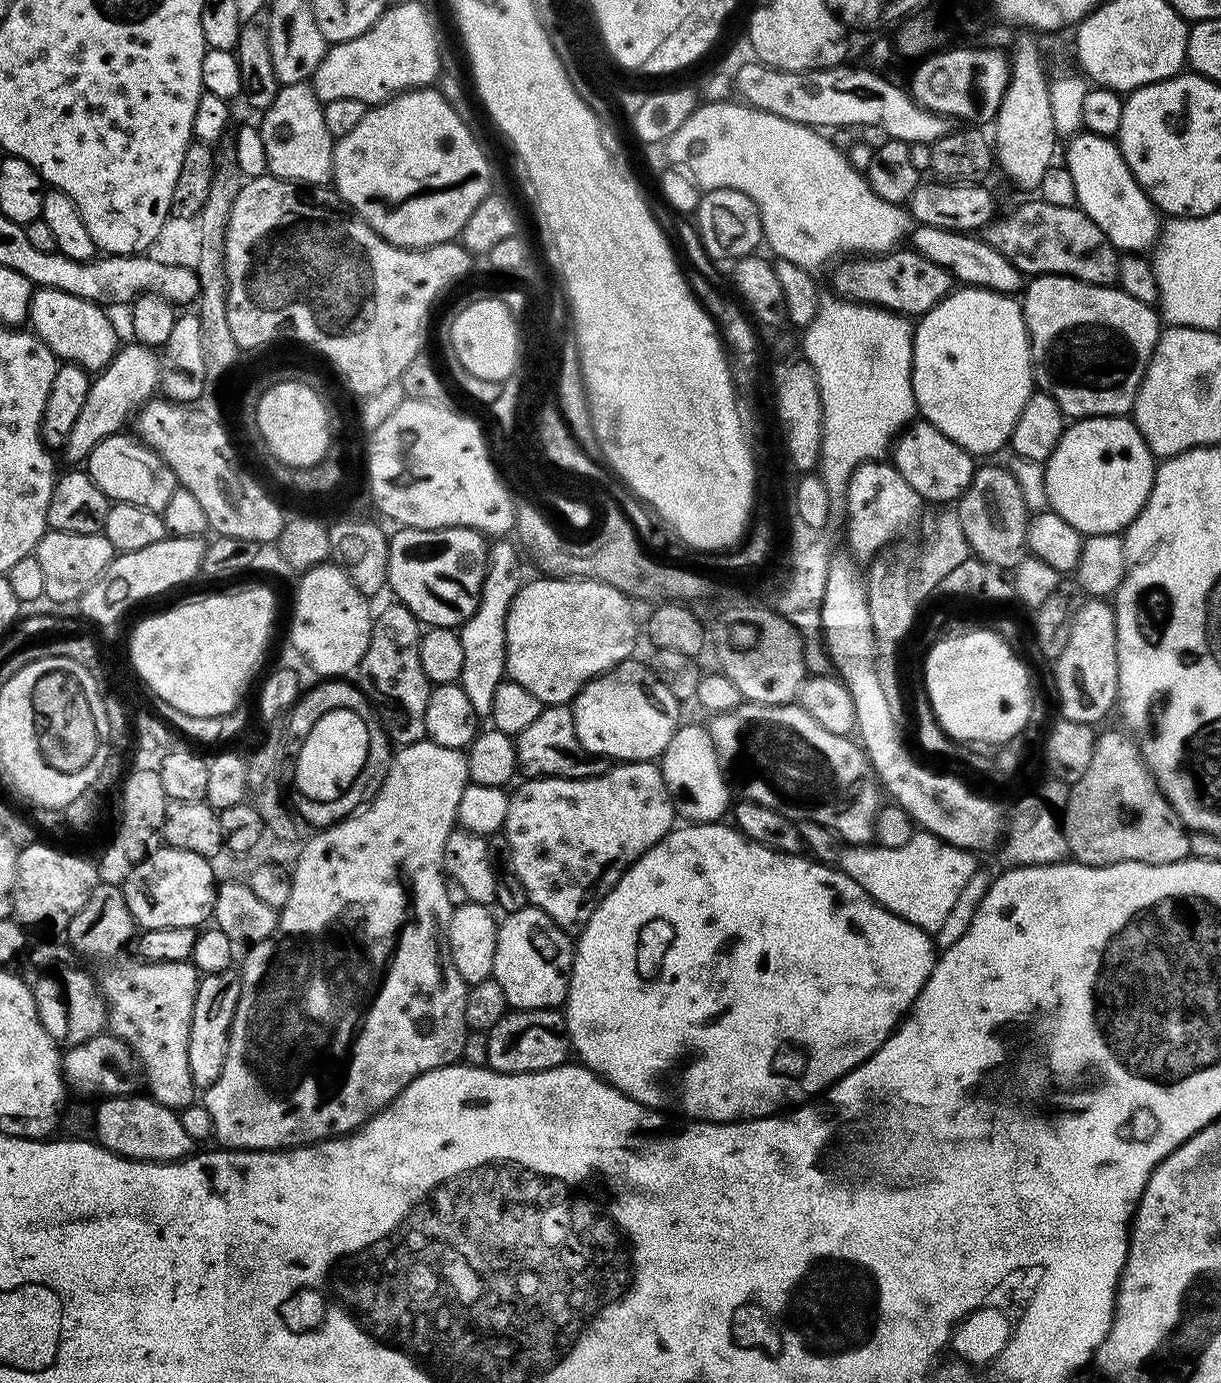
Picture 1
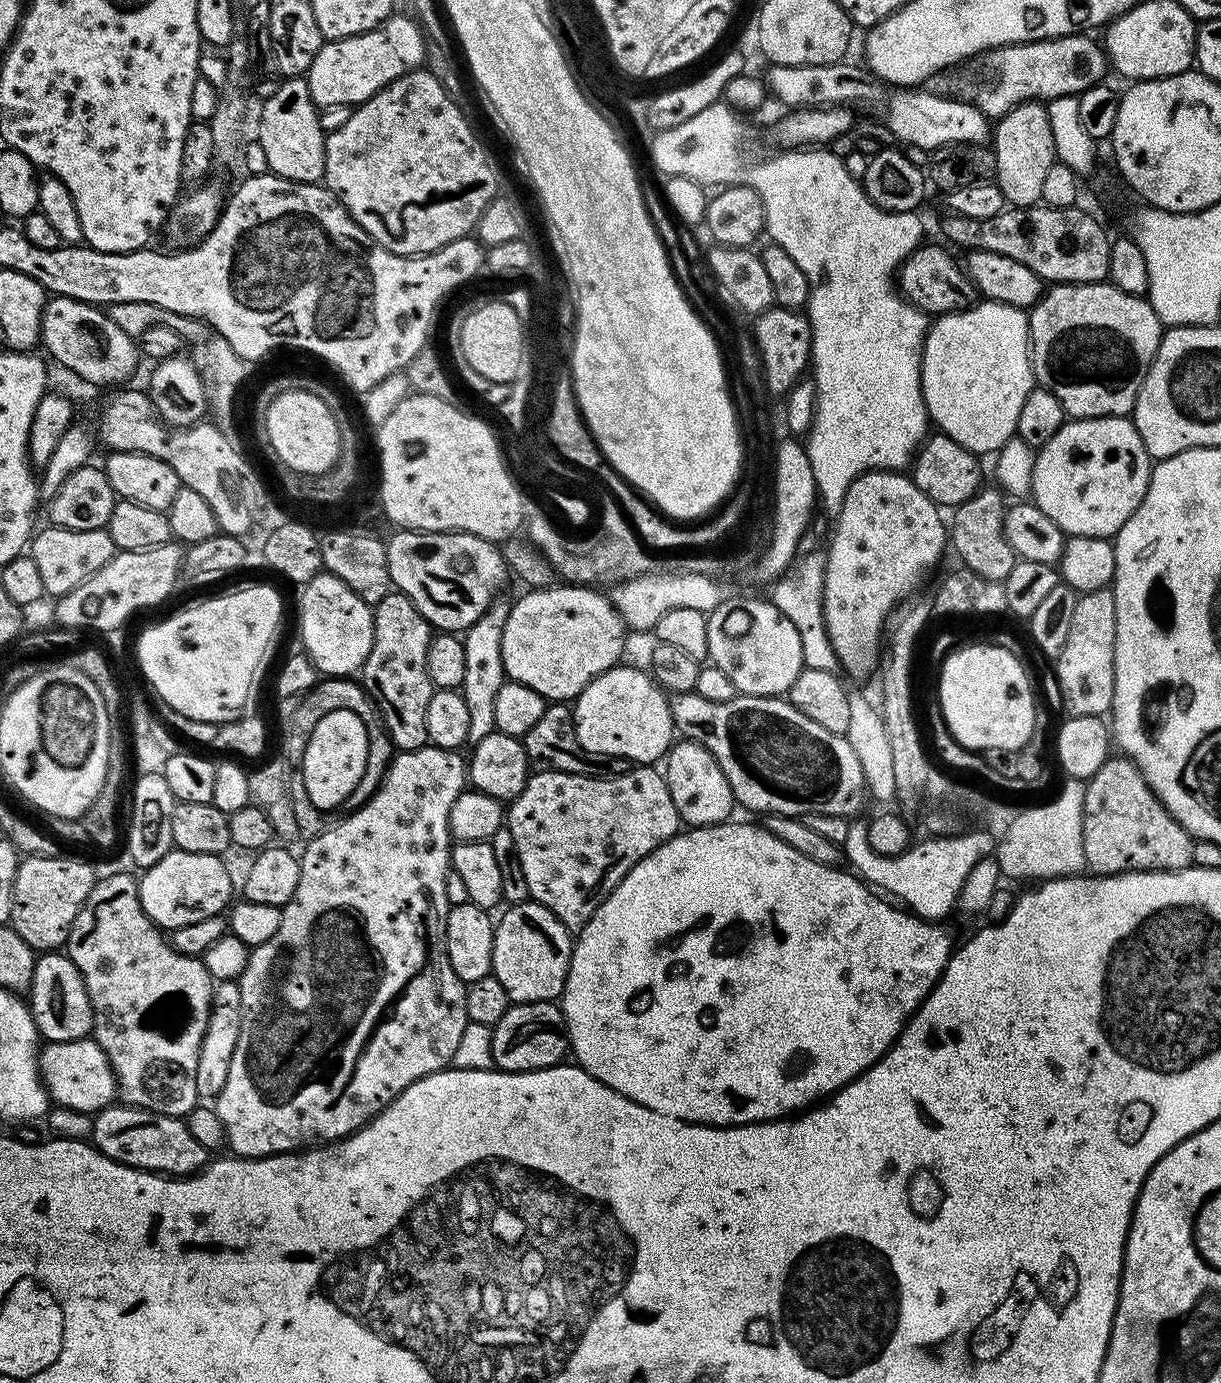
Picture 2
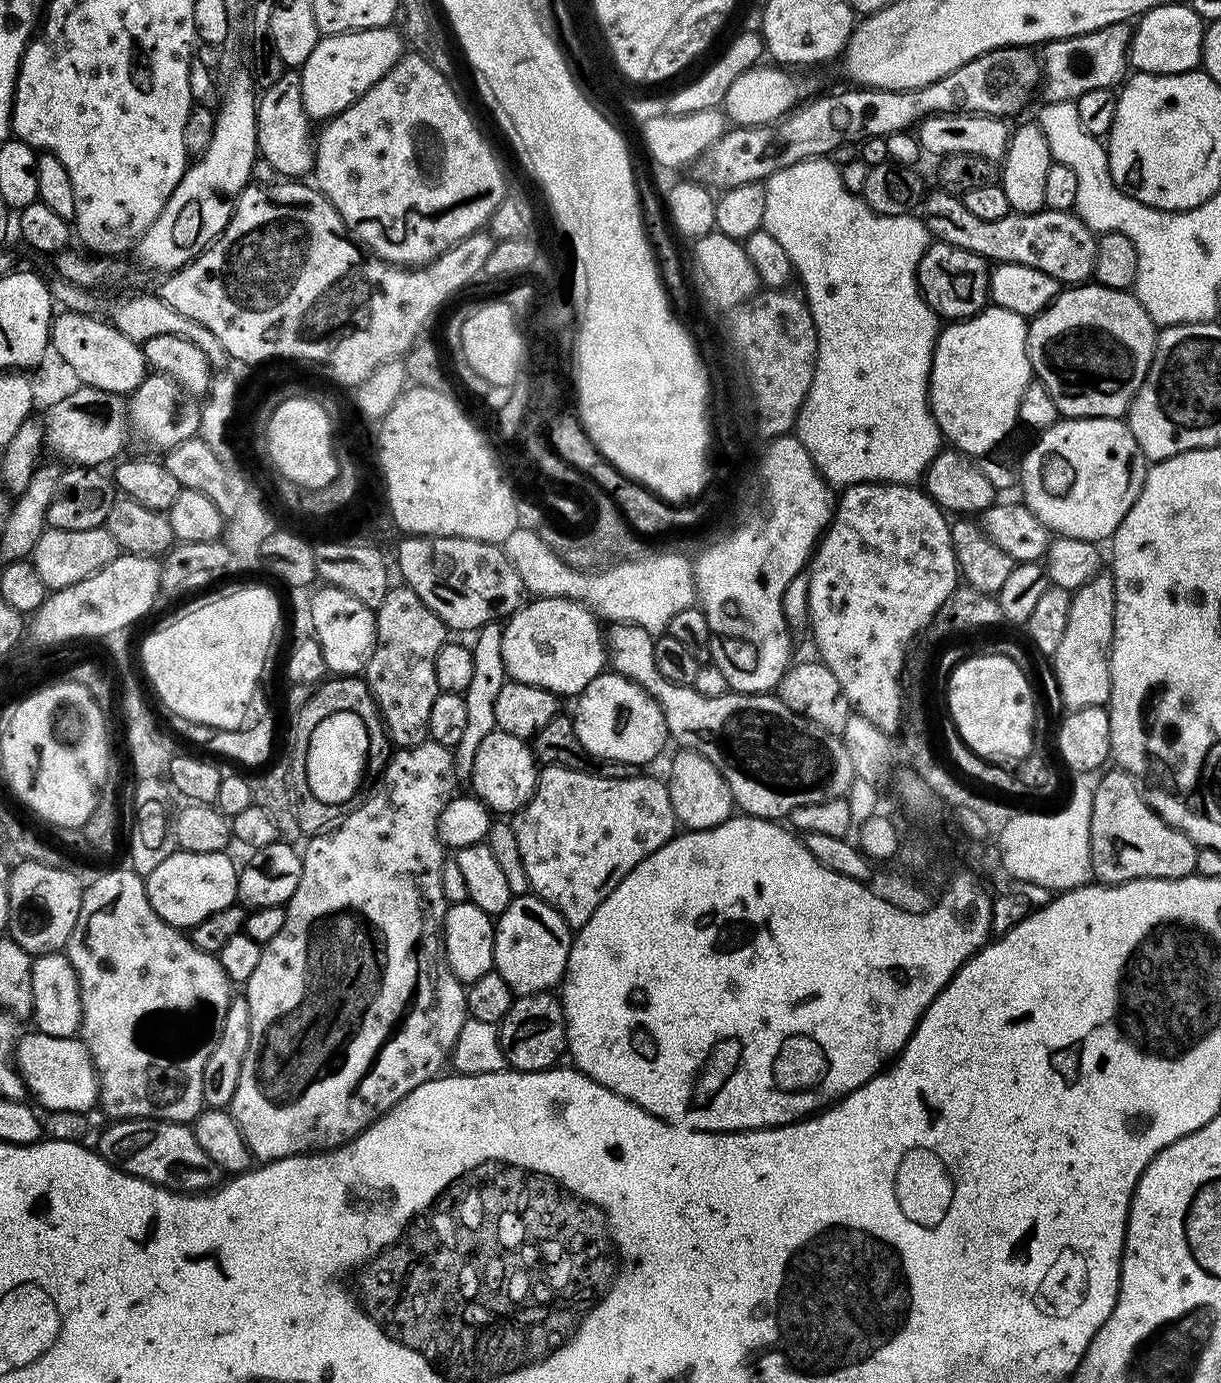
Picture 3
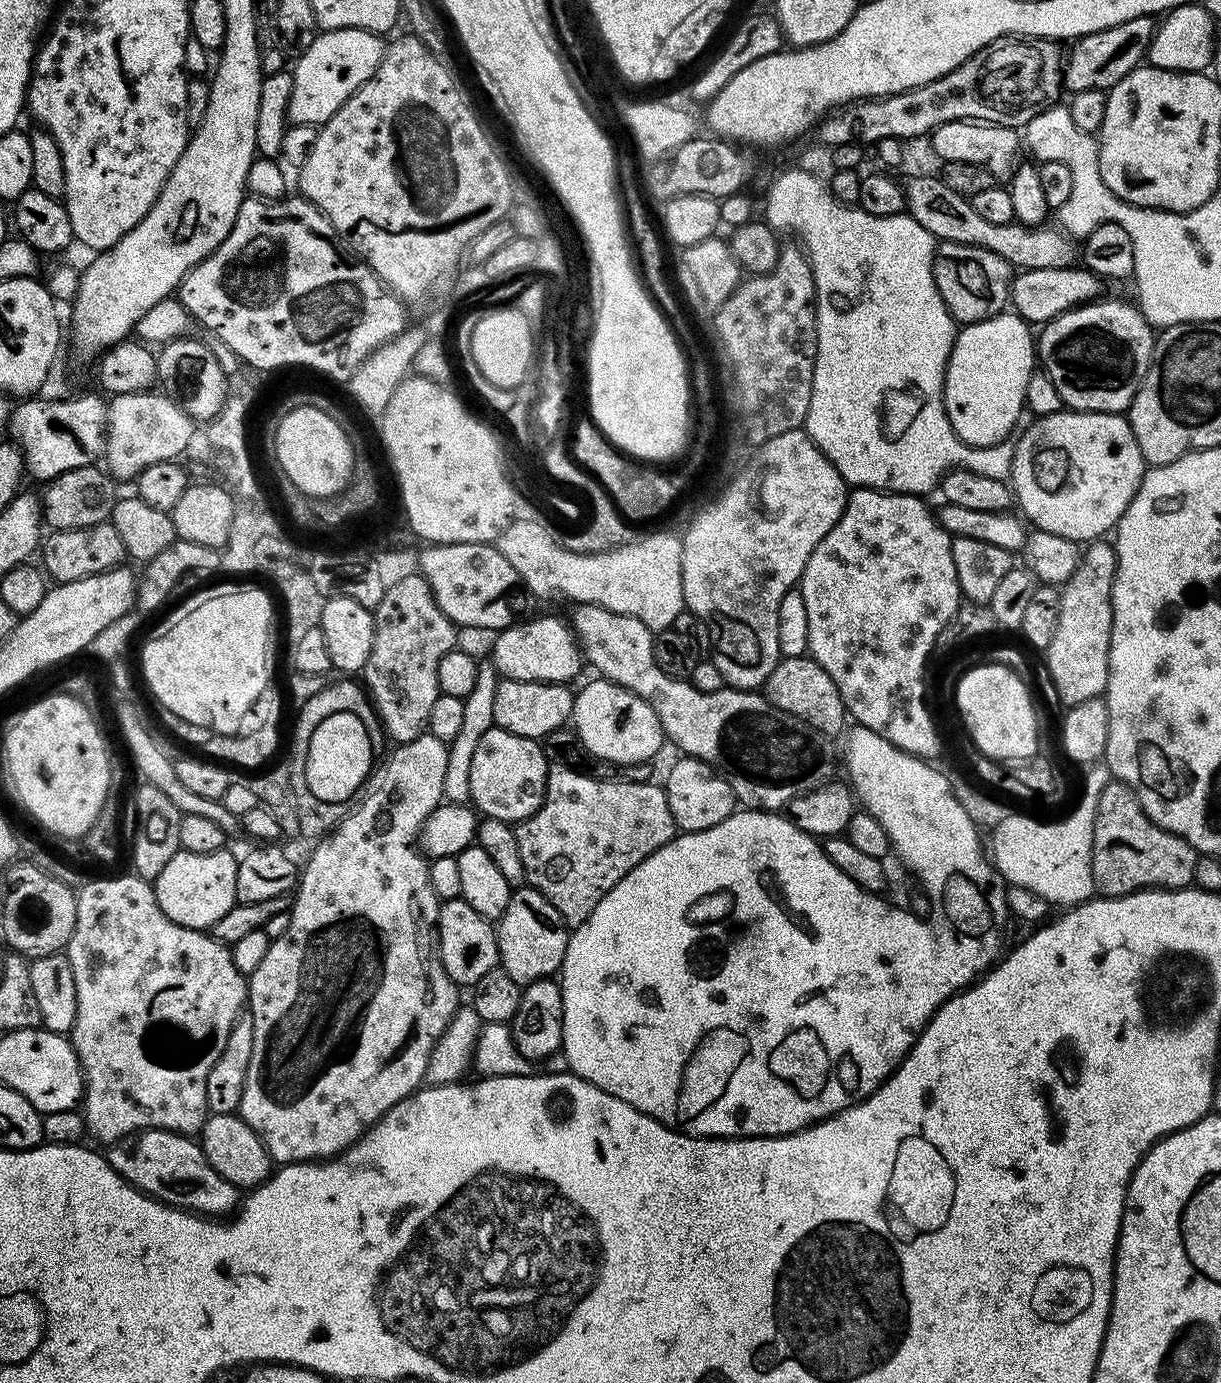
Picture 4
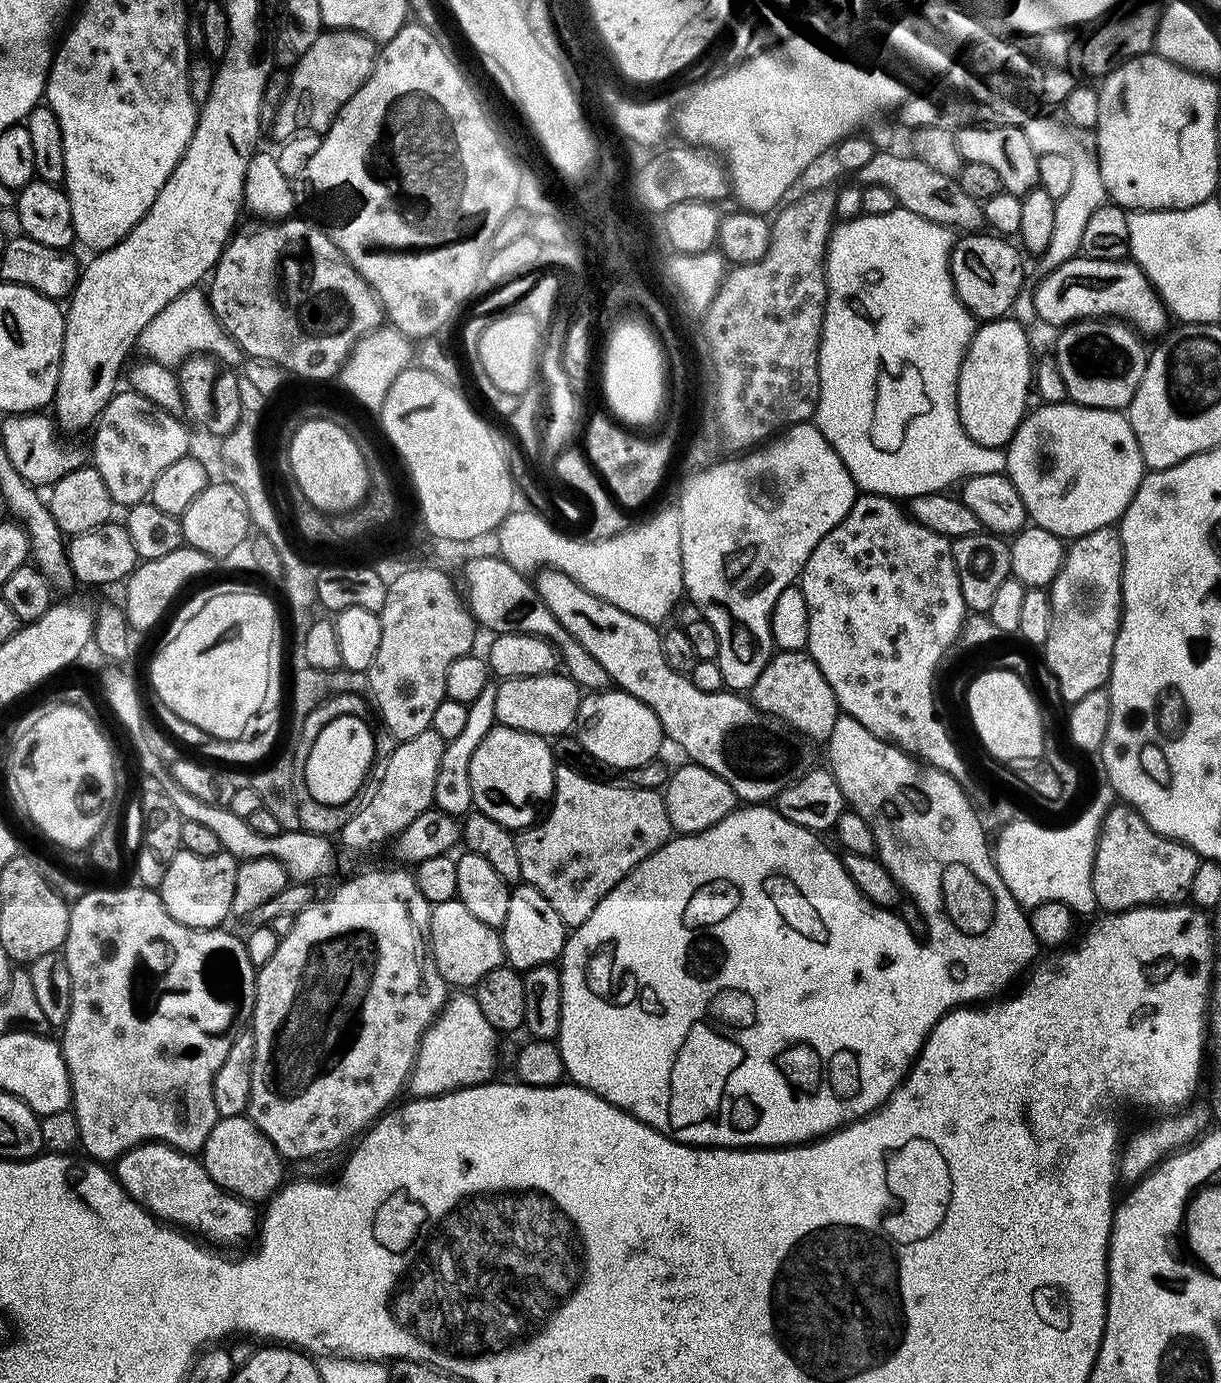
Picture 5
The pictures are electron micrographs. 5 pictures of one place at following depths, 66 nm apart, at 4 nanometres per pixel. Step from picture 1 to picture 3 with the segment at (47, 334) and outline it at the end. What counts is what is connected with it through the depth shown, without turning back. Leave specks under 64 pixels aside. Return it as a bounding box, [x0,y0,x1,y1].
[49,313,150,394]

